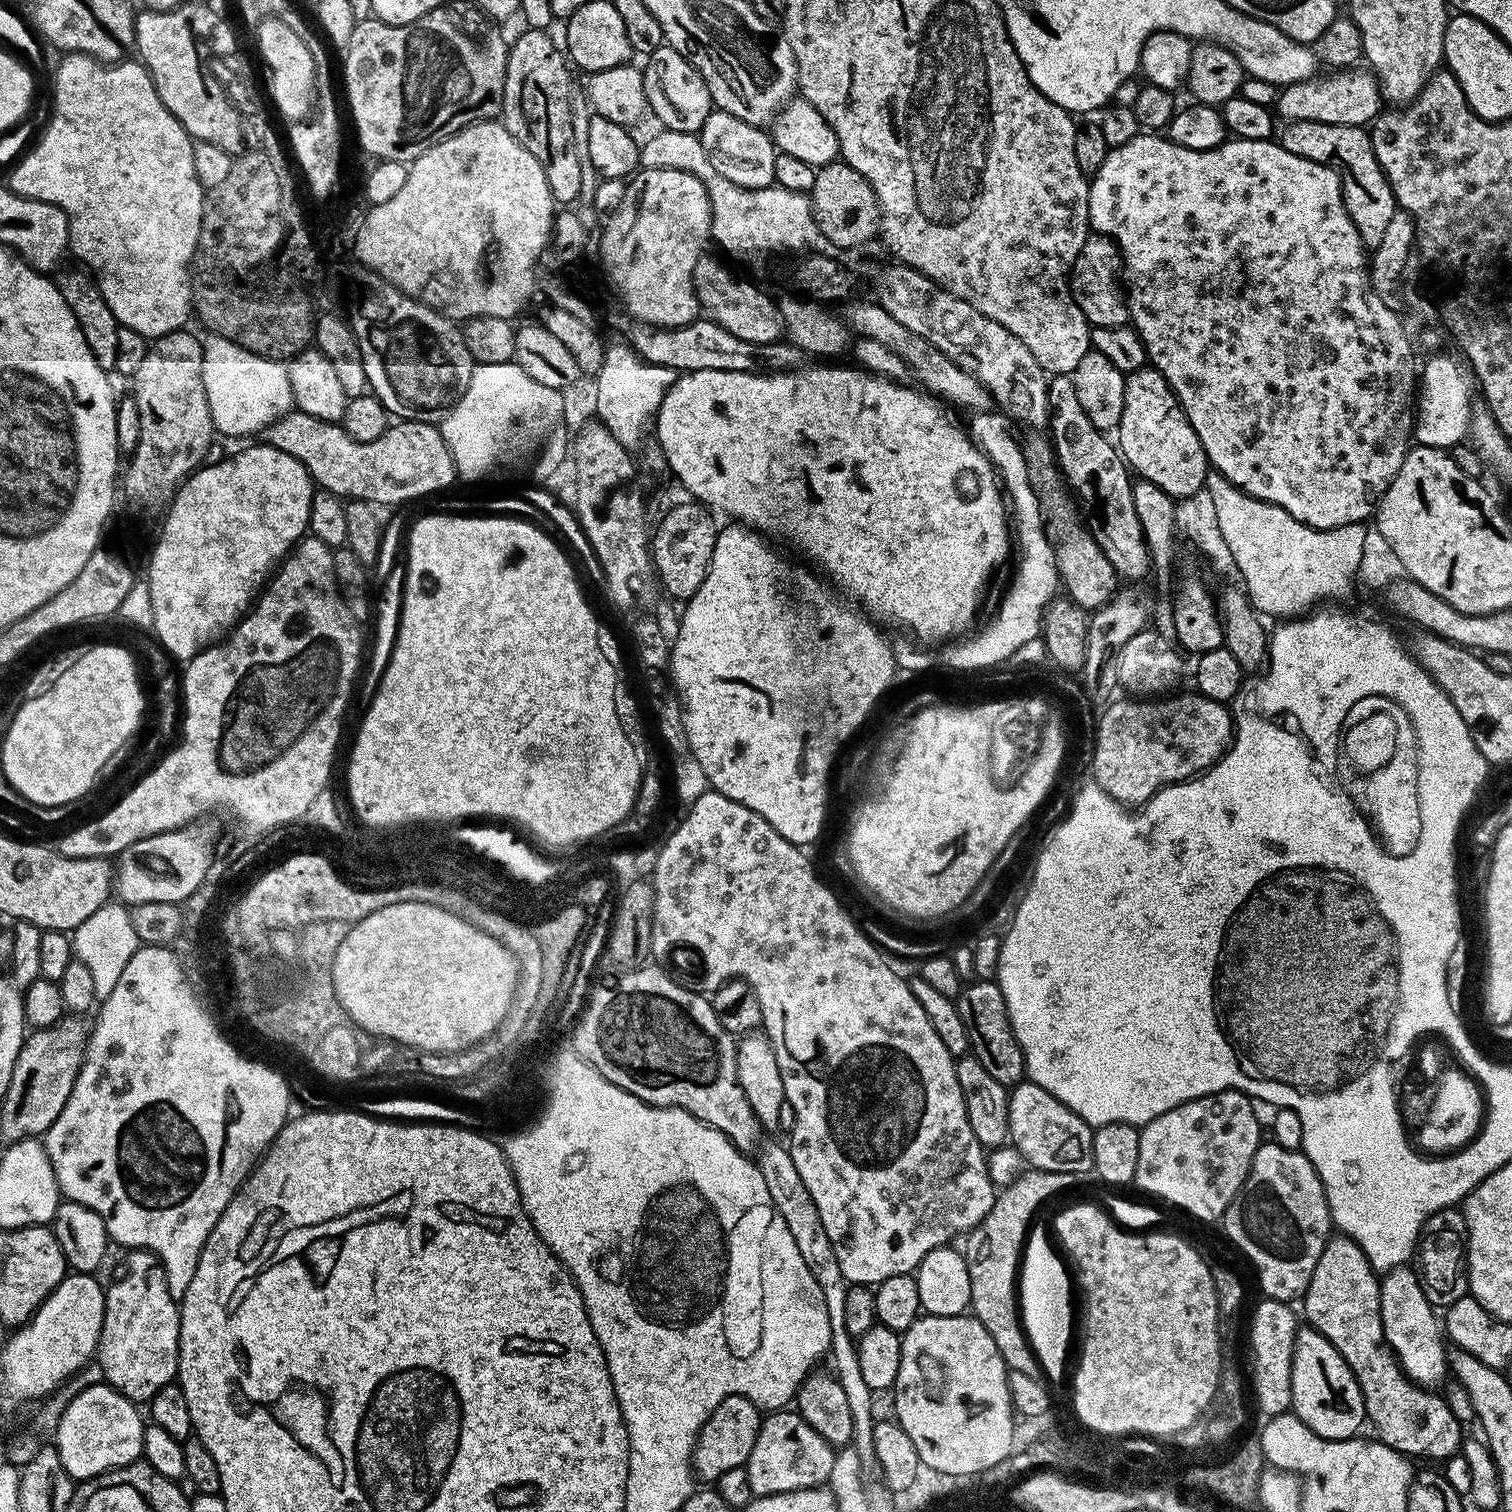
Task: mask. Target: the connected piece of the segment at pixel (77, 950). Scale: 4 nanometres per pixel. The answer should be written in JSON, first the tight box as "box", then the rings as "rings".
{"box":[71,902,140,1002],"rings":[[[119,902],[104,904],[90,918],[86,918],[86,921],[75,929],[71,937],[73,955],[75,959],[86,963],[86,967],[90,969],[90,974],[94,979],[95,996],[97,1001],[103,1002],[110,996],[126,964],[140,947],[130,913],[127,907]]]}

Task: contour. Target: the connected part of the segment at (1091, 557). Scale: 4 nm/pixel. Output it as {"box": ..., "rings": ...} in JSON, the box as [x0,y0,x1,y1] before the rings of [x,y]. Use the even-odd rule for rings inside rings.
{"box":[1028,456,1118,610],"rings":[[[1032,456],[1032,464],[1028,467],[1029,481],[1041,504],[1045,533],[1057,558],[1057,574],[1063,591],[1078,607],[1095,610],[1112,599],[1118,586],[1118,577],[1110,566],[1106,554],[1102,554],[1102,550],[1082,523],[1077,505],[1060,475],[1060,470],[1052,472],[1055,465],[1057,465],[1055,456],[1052,458]]]}

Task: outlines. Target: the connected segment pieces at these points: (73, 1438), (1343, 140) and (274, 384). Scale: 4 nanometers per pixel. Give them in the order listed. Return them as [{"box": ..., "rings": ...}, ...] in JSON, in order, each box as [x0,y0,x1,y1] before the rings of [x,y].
[{"box":[54,1382,146,1481],"rings":[[[107,1382],[90,1385],[66,1406],[54,1431],[54,1437],[56,1437],[54,1445],[61,1458],[62,1466],[68,1471],[73,1481],[93,1480],[95,1476],[101,1476],[103,1472],[110,1472],[114,1468],[125,1468],[127,1464],[135,1464],[141,1459],[144,1451],[146,1420],[145,1417],[144,1420],[140,1417],[140,1412],[136,1408],[139,1407],[133,1401],[125,1398],[117,1388]]]},{"box":[1278,120,1398,249],"rings":[[[1293,120],[1283,125],[1284,129],[1279,129],[1278,143],[1290,154],[1298,154],[1298,158],[1306,158],[1310,162],[1327,164],[1329,168],[1340,173],[1340,192],[1344,196],[1344,205],[1358,230],[1358,234],[1363,238],[1365,245],[1369,249],[1379,249],[1384,243],[1384,236],[1387,234],[1394,214],[1398,210],[1398,205],[1390,182],[1384,176],[1384,171],[1380,168],[1376,155],[1372,150],[1371,135],[1359,124],[1327,124],[1326,122],[1302,122]]]},{"box":[202,335,293,437],"rings":[[[209,335],[209,340],[203,341],[204,357],[202,358],[202,378],[206,386],[208,409],[212,415],[212,427],[221,437],[248,436],[251,432],[260,434],[281,417],[293,411],[292,378],[287,363],[270,360],[257,352],[247,352],[240,344],[229,337]]]}]

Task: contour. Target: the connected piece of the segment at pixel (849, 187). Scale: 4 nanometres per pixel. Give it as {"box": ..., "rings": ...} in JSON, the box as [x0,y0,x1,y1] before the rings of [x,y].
{"box":[810,158,882,248],"rings":[[[837,158],[821,165],[815,174],[814,186],[810,193],[812,212],[816,216],[821,237],[836,248],[860,248],[882,232],[880,203],[866,178],[858,174],[843,160]]]}

